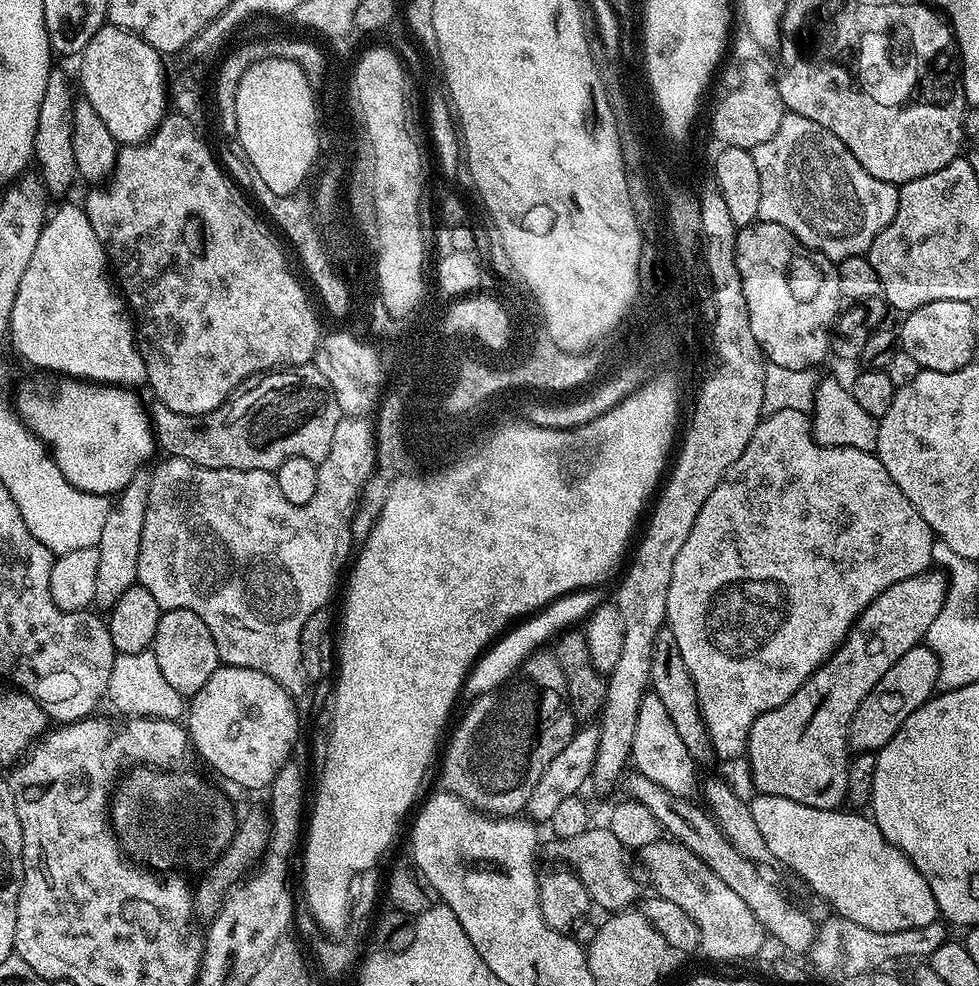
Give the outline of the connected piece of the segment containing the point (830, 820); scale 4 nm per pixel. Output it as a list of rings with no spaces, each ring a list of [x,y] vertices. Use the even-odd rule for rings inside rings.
[[[756,794],[751,797],[748,809],[754,814],[754,822],[766,846],[770,846],[770,854],[778,865],[796,868],[796,872],[829,904],[831,911],[837,916],[844,916],[858,926],[872,931],[900,931],[914,927],[927,926],[938,920],[934,894],[930,894],[930,886],[926,886],[926,878],[918,874],[907,854],[898,850],[878,830],[876,821],[871,815],[859,816],[859,811],[829,810],[806,806],[802,802],[794,802],[781,796],[765,796]]]

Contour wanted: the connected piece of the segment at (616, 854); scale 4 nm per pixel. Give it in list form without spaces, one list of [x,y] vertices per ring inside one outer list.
[[[589,826],[582,830],[582,834],[574,834],[574,838],[556,838],[551,842],[553,844],[548,848],[549,854],[576,873],[582,886],[586,886],[588,899],[595,907],[597,904],[598,907],[605,908],[605,913],[615,914],[631,909],[641,899],[640,884],[628,865],[629,853],[607,826]]]

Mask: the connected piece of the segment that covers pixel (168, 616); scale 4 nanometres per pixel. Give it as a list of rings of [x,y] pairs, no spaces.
[[[170,608],[161,611],[158,630],[154,630],[154,642],[151,649],[154,658],[158,658],[158,666],[166,677],[166,682],[178,690],[178,694],[190,698],[206,682],[210,682],[210,674],[221,667],[220,655],[214,642],[214,634],[206,627],[206,622],[194,614],[194,610]]]

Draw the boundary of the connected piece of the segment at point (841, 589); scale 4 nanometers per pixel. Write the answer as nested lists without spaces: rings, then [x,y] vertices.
[[[778,410],[778,414],[764,416],[754,430],[754,438],[750,438],[750,446],[742,450],[742,458],[726,470],[722,482],[714,486],[710,498],[706,498],[702,510],[698,510],[698,518],[694,518],[694,527],[682,550],[678,550],[678,558],[674,558],[674,574],[670,574],[670,594],[666,598],[668,619],[666,626],[674,630],[674,639],[682,650],[682,659],[686,661],[686,670],[690,672],[694,688],[697,690],[698,706],[709,731],[710,742],[715,755],[721,760],[736,760],[748,750],[750,726],[762,718],[770,710],[782,706],[806,678],[814,674],[840,643],[848,637],[856,619],[882,594],[882,590],[890,590],[894,582],[903,582],[906,578],[914,578],[918,574],[929,571],[933,567],[932,541],[934,537],[930,526],[910,506],[910,498],[898,490],[898,482],[886,474],[886,466],[877,458],[875,452],[854,450],[853,448],[827,448],[812,438],[812,421],[809,413],[802,410]]]

